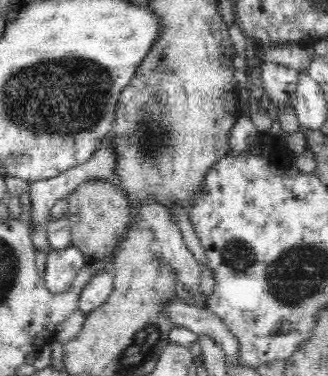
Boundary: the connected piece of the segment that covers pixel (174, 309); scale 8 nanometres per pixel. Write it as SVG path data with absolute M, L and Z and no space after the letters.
M175 297L168 303L167 316L173 327L183 327L215 340L227 357L235 358L239 353L237 338L229 332L221 318L209 309L200 308L199 305L189 304Z

